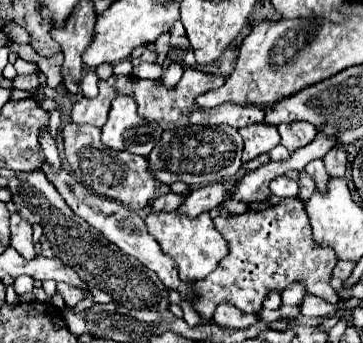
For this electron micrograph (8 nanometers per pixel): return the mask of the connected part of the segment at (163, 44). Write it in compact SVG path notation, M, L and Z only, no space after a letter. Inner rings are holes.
M167 33L161 35L155 45L157 45L157 61L155 61L155 63L157 63L157 65L163 65L165 57L167 57L167 51L169 51L169 35L167 35Z

